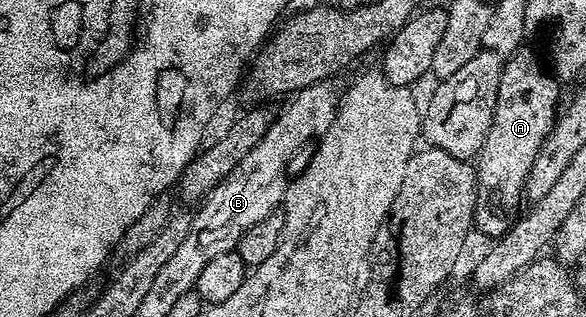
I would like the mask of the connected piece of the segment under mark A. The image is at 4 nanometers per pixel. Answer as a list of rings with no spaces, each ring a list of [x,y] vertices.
[[[530,46],[517,49],[503,61],[497,106],[493,110],[493,126],[489,126],[489,134],[479,152],[475,168],[474,227],[478,231],[480,228],[490,238],[505,235],[519,219],[519,203],[525,200],[529,170],[533,170],[533,162],[555,127],[560,111],[561,84],[545,64],[544,68]]]

